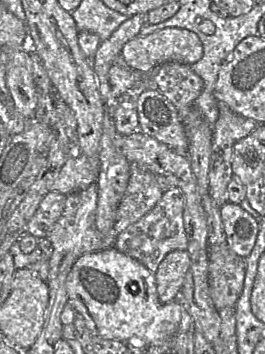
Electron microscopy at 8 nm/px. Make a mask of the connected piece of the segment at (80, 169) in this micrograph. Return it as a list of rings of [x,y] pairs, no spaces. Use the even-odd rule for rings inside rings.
[[[82,153],[78,157],[71,156],[61,168],[57,178],[51,186],[51,192],[70,194],[87,188],[95,181],[95,175],[88,158]]]

